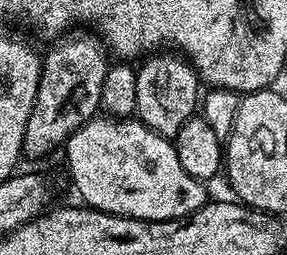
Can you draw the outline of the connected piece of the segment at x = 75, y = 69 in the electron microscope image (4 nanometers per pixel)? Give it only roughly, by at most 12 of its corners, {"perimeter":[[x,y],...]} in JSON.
{"perimeter":[[91,31],[43,53],[23,153],[61,147],[101,111],[110,52]]}

